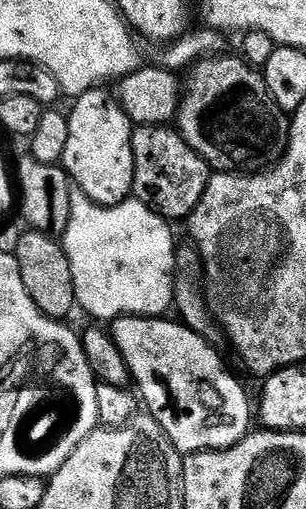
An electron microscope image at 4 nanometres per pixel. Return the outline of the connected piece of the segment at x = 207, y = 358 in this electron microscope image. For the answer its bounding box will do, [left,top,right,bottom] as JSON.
[110,317,253,455]

